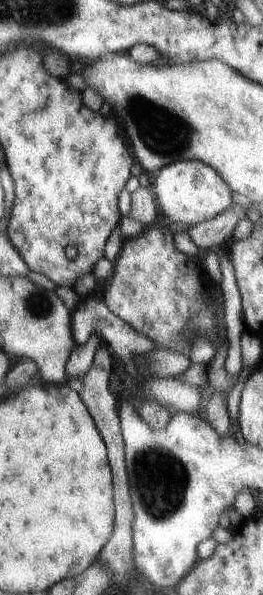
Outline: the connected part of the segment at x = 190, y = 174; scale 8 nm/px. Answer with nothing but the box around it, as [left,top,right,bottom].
[154,160,234,226]

